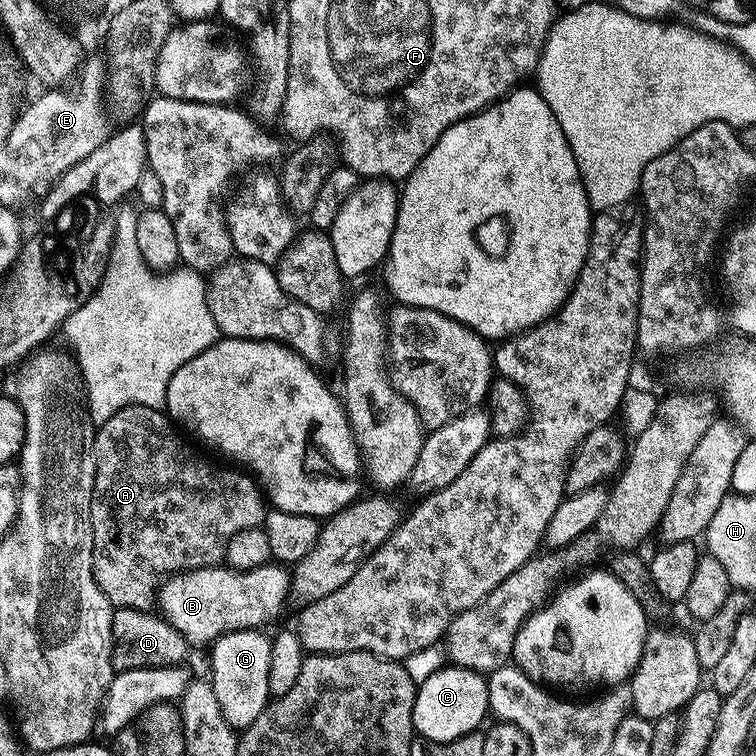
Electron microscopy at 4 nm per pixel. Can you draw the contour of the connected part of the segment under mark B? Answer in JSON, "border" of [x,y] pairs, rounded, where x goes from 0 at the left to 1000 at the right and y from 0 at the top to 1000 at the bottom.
{"border":[[[365,743],[324,757],[300,749],[263,751],[224,763],[210,780],[209,804],[217,819],[238,835],[250,853],[275,854],[302,836],[317,836],[321,831],[348,832],[348,825],[374,812],[381,786],[386,782],[382,753]]]}

